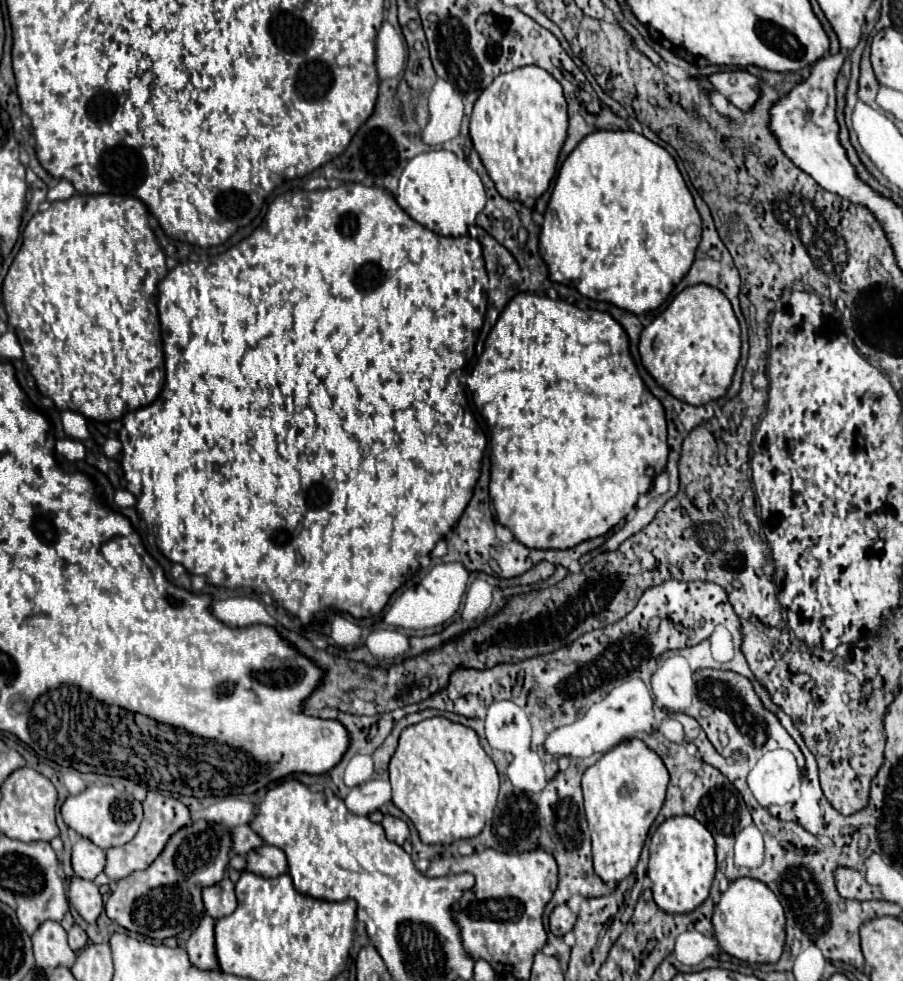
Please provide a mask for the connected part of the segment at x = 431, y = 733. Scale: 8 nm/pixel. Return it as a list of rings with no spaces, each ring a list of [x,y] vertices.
[[[443,716],[427,718],[419,724],[407,726],[401,732],[397,750],[389,762],[389,776],[393,786],[393,804],[417,826],[423,844],[451,844],[453,840],[477,836],[487,820],[491,820],[493,808],[497,804],[497,768],[479,744],[475,730],[455,724]]]

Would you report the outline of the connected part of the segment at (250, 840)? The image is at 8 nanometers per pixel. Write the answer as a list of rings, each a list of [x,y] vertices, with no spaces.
[[[237,826],[231,830],[231,852],[235,854],[247,854],[253,848],[259,848],[263,844],[263,840],[247,826]]]

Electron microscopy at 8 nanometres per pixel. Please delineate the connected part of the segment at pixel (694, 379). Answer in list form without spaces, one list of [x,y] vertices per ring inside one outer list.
[[[707,284],[687,286],[673,302],[643,328],[639,354],[655,382],[691,406],[703,406],[725,396],[739,362],[741,336],[733,308],[717,288]]]

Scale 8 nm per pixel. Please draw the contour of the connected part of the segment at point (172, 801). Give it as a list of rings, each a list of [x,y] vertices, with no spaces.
[[[149,792],[145,802],[143,802],[143,810],[145,810],[145,818],[143,818],[143,824],[139,828],[139,832],[135,834],[133,840],[129,840],[127,844],[119,846],[119,848],[109,848],[107,850],[107,864],[105,864],[105,874],[111,878],[111,880],[121,880],[125,876],[129,876],[131,872],[135,870],[143,870],[143,868],[149,868],[155,858],[163,852],[163,848],[167,846],[169,838],[185,828],[185,826],[191,826],[191,816],[189,816],[189,808],[179,802],[177,798],[173,796],[165,796],[165,794],[159,794],[159,792]]]

